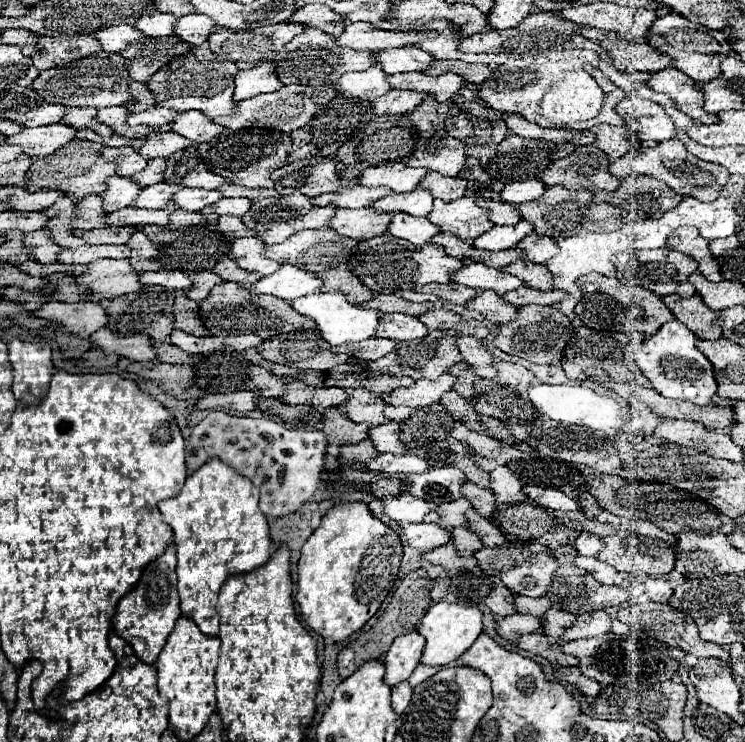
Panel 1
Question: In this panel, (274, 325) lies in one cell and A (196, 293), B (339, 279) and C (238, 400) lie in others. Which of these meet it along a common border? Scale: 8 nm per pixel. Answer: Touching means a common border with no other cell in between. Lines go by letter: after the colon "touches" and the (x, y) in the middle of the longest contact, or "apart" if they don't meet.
A: touches (210, 290)
B: apart
C: apart

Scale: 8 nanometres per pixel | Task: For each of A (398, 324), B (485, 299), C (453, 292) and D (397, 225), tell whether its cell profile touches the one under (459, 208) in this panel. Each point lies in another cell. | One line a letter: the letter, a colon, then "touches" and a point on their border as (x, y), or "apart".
A: apart
B: apart
C: apart
D: touches (434, 224)

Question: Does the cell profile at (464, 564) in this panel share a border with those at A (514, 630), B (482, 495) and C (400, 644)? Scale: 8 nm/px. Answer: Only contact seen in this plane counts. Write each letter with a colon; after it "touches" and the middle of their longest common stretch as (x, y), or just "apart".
A: apart
B: apart
C: apart

